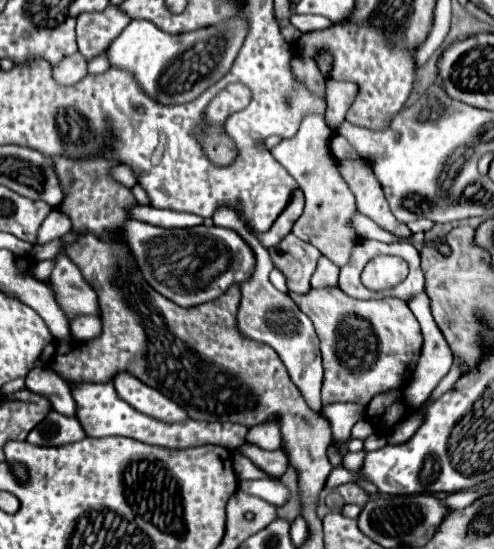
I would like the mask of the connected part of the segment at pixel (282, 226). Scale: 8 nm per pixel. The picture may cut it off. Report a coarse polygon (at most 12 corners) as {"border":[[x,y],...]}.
{"border":[[296,190],[292,204],[276,218],[270,232],[252,232],[266,248],[286,238],[300,218],[304,194]]}

